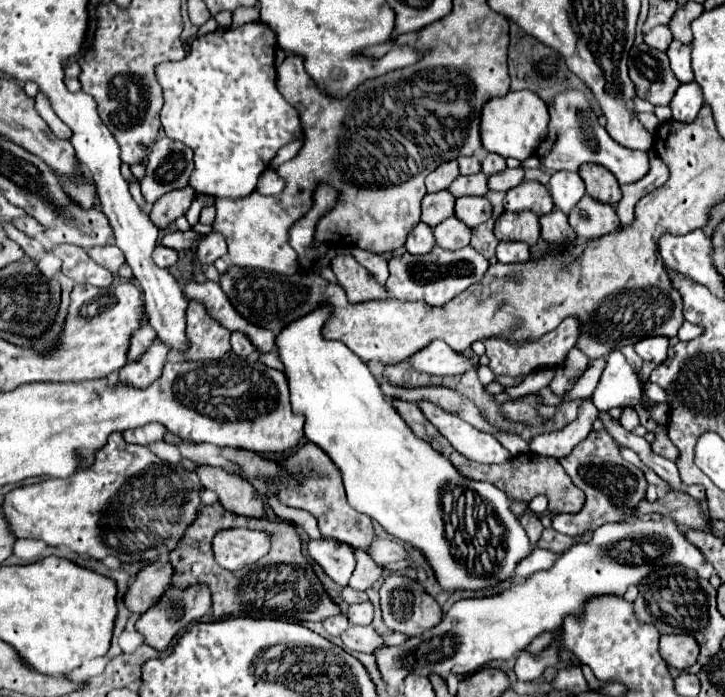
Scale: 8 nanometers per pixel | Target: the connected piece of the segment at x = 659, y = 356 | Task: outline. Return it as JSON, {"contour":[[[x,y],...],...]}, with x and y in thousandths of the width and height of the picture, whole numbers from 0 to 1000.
{"contour":[[[892,484],[876,492],[876,504],[887,518],[914,521],[920,515],[923,486],[920,484]]]}

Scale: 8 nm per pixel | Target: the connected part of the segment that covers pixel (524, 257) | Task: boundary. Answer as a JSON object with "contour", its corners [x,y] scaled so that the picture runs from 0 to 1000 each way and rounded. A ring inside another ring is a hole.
{"contour":[[[721,346],[710,349],[688,349],[686,352],[686,372],[688,377],[724,377],[730,374],[730,352]]]}

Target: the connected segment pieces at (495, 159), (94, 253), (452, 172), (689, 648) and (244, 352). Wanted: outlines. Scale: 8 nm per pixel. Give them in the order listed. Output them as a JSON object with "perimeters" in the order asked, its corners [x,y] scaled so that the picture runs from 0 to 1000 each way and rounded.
{"perimeters":[[[[672,222],[663,237],[666,237],[666,248],[672,254],[677,254],[677,251],[683,251],[683,248],[688,248],[688,245],[697,242],[697,228],[688,225],[688,222]]],[[[153,343],[148,354],[126,354],[126,357],[117,357],[117,360],[120,360],[120,366],[123,366],[131,377],[148,383],[153,392],[161,392],[164,383],[172,377],[170,360],[164,360],[164,354],[159,350],[157,343]]],[[[617,231],[611,237],[606,237],[597,248],[589,251],[586,257],[586,265],[589,265],[589,277],[603,277],[603,274],[611,274],[617,271],[633,251],[633,240],[630,240],[630,231]]],[[[914,911],[909,934],[926,957],[948,960],[961,951],[964,925],[953,911]]],[[[319,478],[319,504],[330,512],[343,512],[352,501],[346,498],[346,489],[338,486],[338,481],[330,478]]]]}

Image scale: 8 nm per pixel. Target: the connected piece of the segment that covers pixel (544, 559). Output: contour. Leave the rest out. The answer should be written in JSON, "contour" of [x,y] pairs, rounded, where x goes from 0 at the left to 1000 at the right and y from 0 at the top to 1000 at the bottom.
{"contour":[[[738,785],[738,791],[721,805],[721,808],[716,808],[716,813],[713,813],[713,825],[716,828],[730,828],[730,825],[735,825],[738,819],[749,819],[749,816],[760,816],[763,813],[763,808],[766,808],[766,802],[771,802],[777,793],[763,793],[763,791],[757,791],[757,788],[746,788],[746,785]]]}

